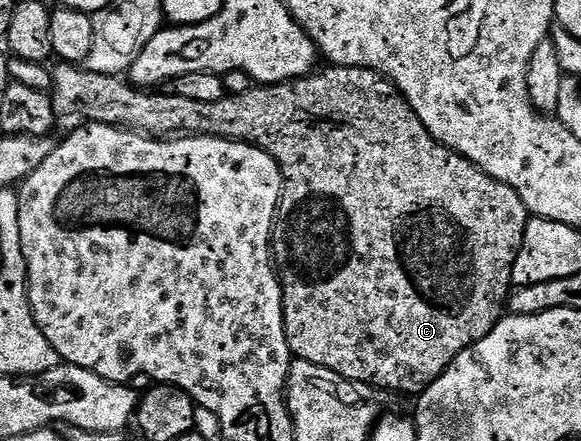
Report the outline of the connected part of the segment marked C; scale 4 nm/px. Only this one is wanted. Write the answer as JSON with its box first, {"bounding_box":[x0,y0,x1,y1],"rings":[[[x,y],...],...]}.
{"bounding_box":[49,63,529,395],"rings":[[[59,63],[56,66],[51,69],[49,94],[56,114],[83,117],[79,119],[87,123],[113,125],[156,139],[183,134],[245,141],[248,145],[265,150],[277,162],[283,176],[283,194],[279,200],[279,208],[275,211],[275,228],[271,231],[271,255],[283,288],[283,322],[287,342],[298,360],[317,363],[329,371],[337,371],[337,375],[345,379],[372,385],[374,389],[384,390],[391,395],[418,395],[450,367],[453,359],[457,359],[461,351],[485,339],[485,335],[489,335],[489,331],[493,331],[493,327],[504,316],[505,306],[513,289],[513,263],[521,251],[525,227],[529,220],[525,203],[521,203],[521,195],[517,195],[513,187],[490,177],[487,172],[477,168],[461,154],[445,148],[424,127],[421,119],[411,109],[407,98],[402,96],[382,73],[377,73],[374,69],[349,69],[345,65],[337,65],[323,70],[320,68],[305,77],[296,77],[293,81],[259,85],[245,91],[245,95],[225,95],[217,103],[197,103],[197,99],[176,97],[166,92],[159,93],[163,91],[140,91],[122,76],[97,75],[86,67],[76,67],[71,63]]]}

